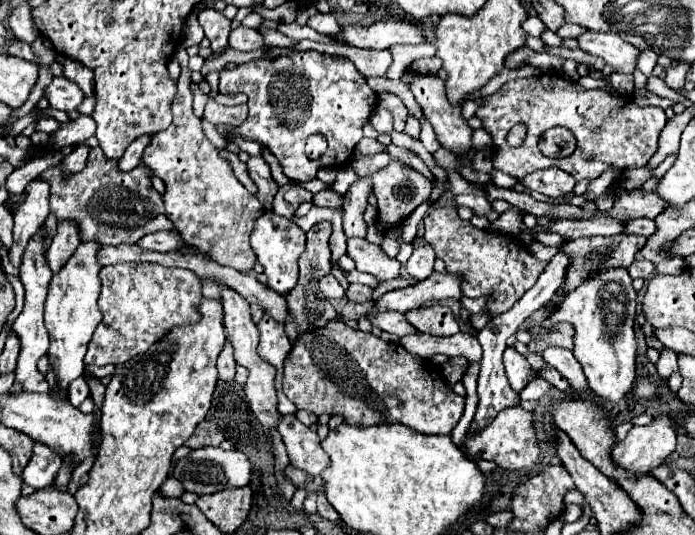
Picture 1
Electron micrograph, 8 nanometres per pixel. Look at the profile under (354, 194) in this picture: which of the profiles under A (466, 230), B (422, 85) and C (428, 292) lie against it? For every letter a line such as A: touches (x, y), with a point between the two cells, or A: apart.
A: apart
B: apart
C: apart

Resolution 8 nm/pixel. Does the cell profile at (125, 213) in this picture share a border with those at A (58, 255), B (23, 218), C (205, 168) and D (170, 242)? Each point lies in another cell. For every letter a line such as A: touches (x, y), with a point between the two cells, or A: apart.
A: touches (76, 225)
B: touches (49, 192)
C: touches (167, 214)
D: touches (155, 232)

